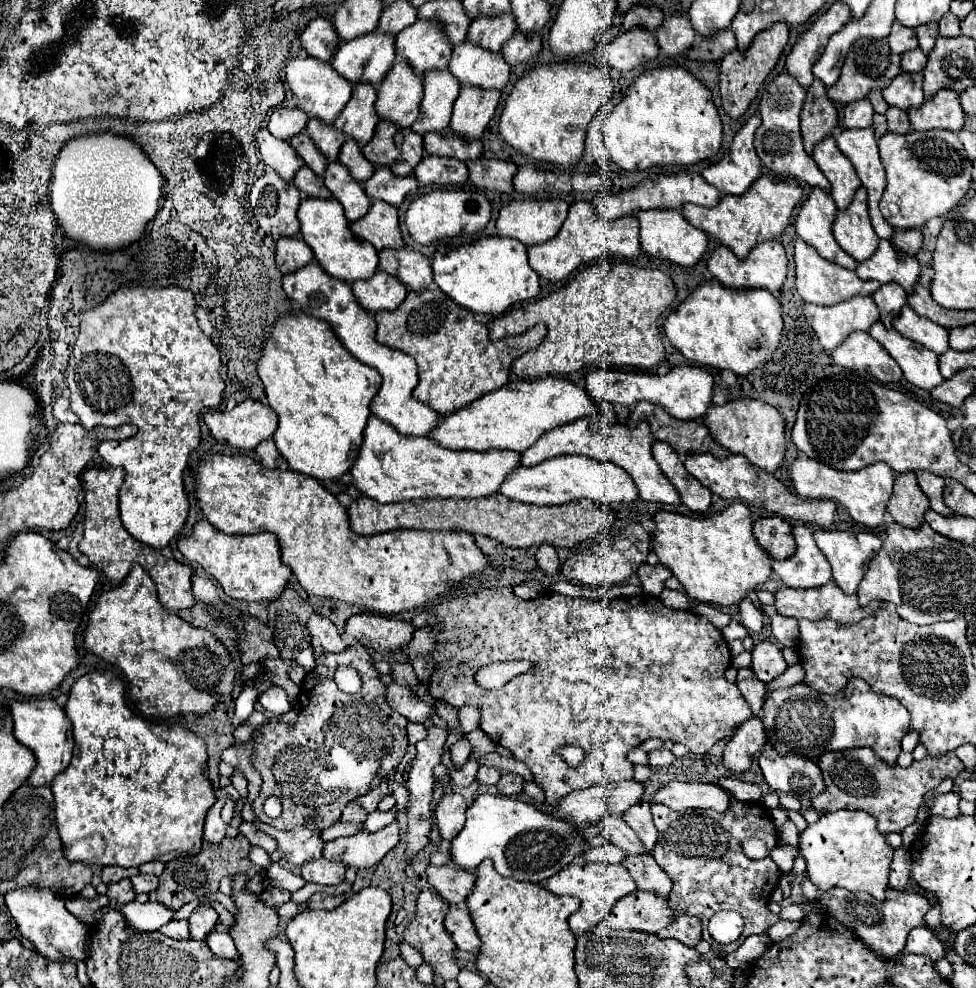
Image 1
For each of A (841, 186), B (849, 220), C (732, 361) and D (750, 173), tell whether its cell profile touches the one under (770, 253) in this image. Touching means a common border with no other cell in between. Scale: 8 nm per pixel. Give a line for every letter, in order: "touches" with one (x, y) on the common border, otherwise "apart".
A: apart
B: apart
C: touches (744, 288)
D: apart

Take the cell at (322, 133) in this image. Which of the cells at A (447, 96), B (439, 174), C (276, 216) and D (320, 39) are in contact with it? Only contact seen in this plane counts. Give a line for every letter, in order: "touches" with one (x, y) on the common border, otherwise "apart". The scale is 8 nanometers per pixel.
A: apart
B: apart
C: apart
D: apart

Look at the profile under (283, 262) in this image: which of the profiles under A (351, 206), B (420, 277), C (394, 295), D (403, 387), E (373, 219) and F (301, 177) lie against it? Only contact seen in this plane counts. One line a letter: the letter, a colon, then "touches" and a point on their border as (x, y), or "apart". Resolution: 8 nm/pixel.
A: apart
B: apart
C: apart
D: touches (299, 268)
E: apart
F: apart

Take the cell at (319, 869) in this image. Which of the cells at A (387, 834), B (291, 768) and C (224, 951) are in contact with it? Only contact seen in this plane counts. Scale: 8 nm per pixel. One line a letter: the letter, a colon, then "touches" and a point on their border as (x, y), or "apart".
A: touches (335, 862)
B: apart
C: apart

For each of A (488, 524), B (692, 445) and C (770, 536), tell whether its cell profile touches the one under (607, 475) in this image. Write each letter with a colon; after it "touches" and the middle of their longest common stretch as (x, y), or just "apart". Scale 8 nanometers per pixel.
A: touches (550, 505)
B: apart
C: apart

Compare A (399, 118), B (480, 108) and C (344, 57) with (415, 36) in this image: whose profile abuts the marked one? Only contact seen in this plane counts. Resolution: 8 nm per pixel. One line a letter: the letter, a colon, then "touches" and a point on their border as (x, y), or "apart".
A: touches (410, 65)
B: apart
C: touches (394, 48)

